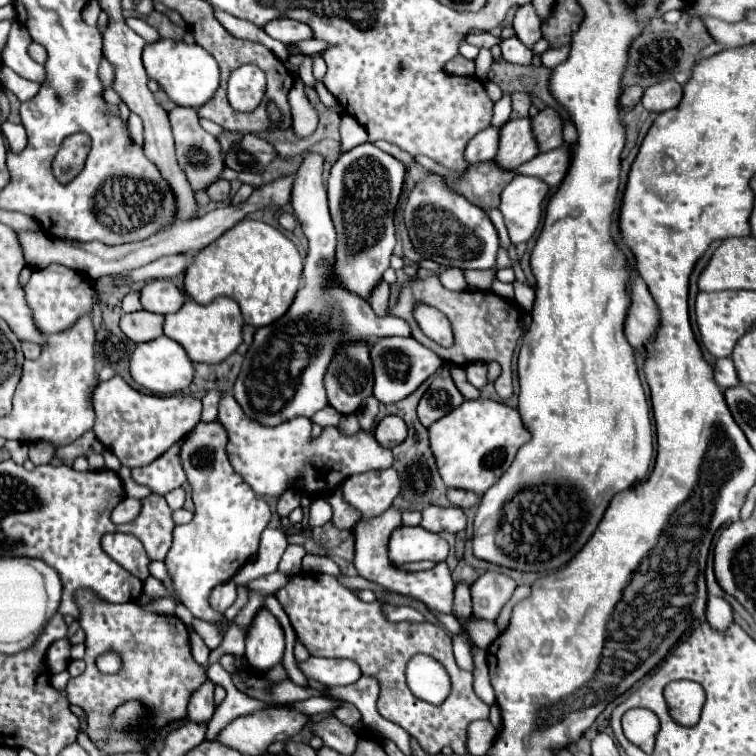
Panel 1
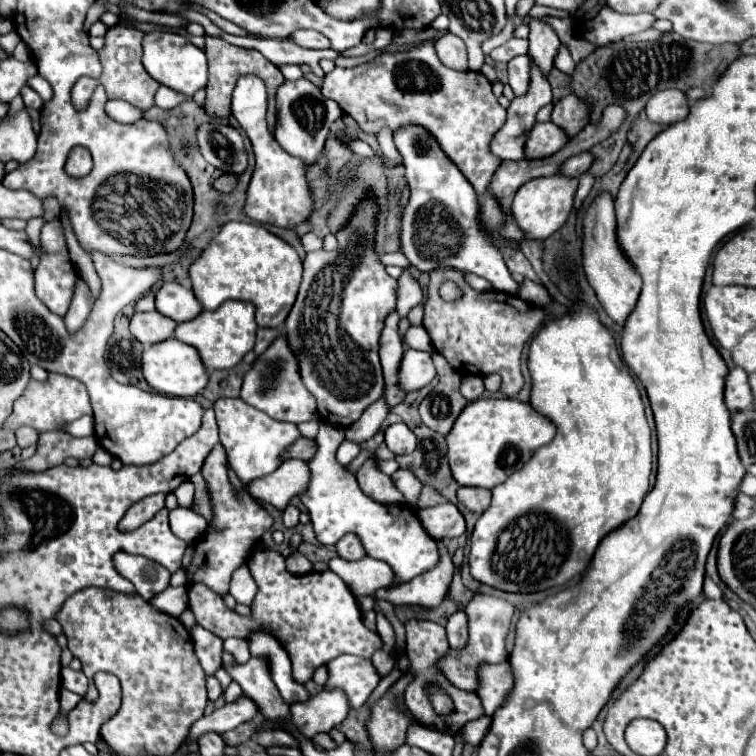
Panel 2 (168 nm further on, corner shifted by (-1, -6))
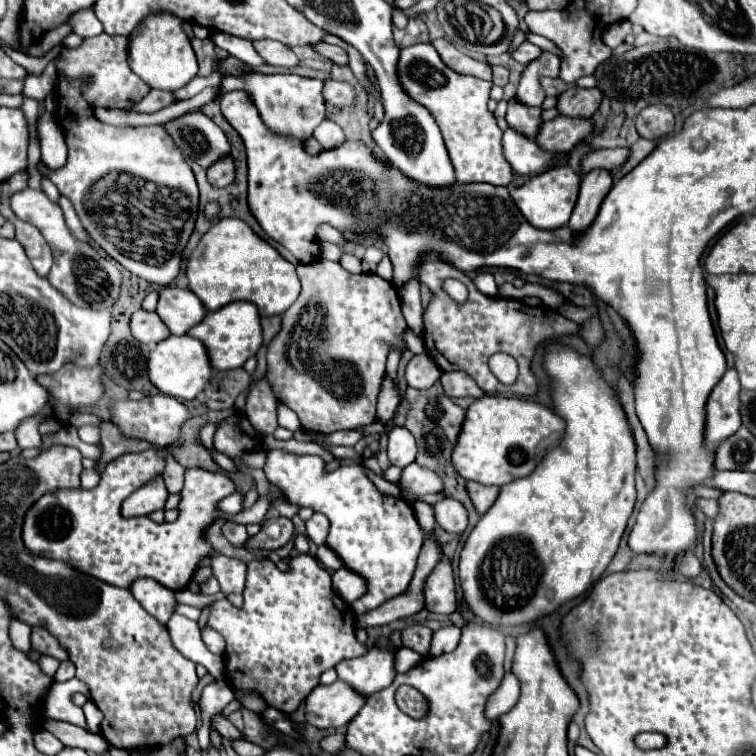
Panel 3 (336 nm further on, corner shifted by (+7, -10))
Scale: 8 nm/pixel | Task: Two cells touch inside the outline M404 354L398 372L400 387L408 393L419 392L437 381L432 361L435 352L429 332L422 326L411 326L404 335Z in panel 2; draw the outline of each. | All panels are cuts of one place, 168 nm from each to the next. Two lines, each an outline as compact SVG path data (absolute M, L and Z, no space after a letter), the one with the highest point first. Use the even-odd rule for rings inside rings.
M422 326L409 327L404 335L403 342L405 347L416 349L416 351L427 352L427 354L435 352L429 332Z
M405 347L398 372L400 387L408 393L419 392L437 381L432 354Z

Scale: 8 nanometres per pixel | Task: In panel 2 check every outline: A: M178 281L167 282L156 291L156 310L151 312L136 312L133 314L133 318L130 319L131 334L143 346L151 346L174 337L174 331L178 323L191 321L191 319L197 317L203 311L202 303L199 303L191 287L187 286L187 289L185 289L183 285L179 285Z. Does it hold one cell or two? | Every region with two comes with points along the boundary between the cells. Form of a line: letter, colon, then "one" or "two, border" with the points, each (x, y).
A: two, border (156, 310), (172, 318), (177, 324)

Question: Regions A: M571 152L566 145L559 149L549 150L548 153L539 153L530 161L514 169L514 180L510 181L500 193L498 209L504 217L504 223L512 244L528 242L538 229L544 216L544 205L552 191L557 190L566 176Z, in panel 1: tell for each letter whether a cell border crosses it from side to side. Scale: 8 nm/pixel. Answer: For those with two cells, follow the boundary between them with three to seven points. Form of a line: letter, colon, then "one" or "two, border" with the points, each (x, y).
A: two, border (515, 176), (539, 177), (548, 186), (550, 192)

